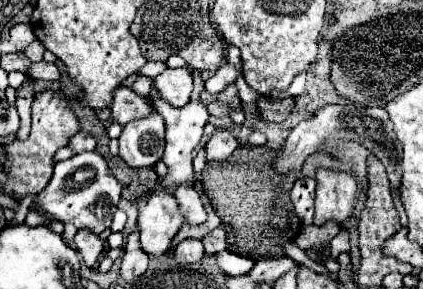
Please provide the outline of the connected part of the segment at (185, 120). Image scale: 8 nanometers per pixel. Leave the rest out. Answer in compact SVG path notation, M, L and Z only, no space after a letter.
M151 86L149 94L147 94L147 100L151 102L151 106L165 118L165 154L163 154L163 162L169 166L169 174L161 180L161 186L163 190L167 190L169 194L173 194L173 190L179 186L179 184L191 184L195 182L195 176L193 176L193 168L191 168L191 160L193 160L193 148L199 144L201 136L203 136L203 126L207 124L209 120L209 112L207 112L207 106L203 104L201 98L197 100L191 100L189 104L185 104L183 108L175 108L171 106L167 100L163 100L157 92L155 86Z

